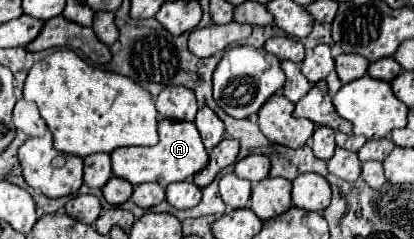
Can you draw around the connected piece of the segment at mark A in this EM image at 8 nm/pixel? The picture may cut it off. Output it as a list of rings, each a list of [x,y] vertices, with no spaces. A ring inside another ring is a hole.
[[[163,119],[158,123],[159,141],[155,147],[119,147],[111,153],[113,173],[133,186],[145,182],[157,182],[163,187],[169,183],[185,181],[187,177],[199,173],[207,161],[209,153],[199,137],[193,123]]]

